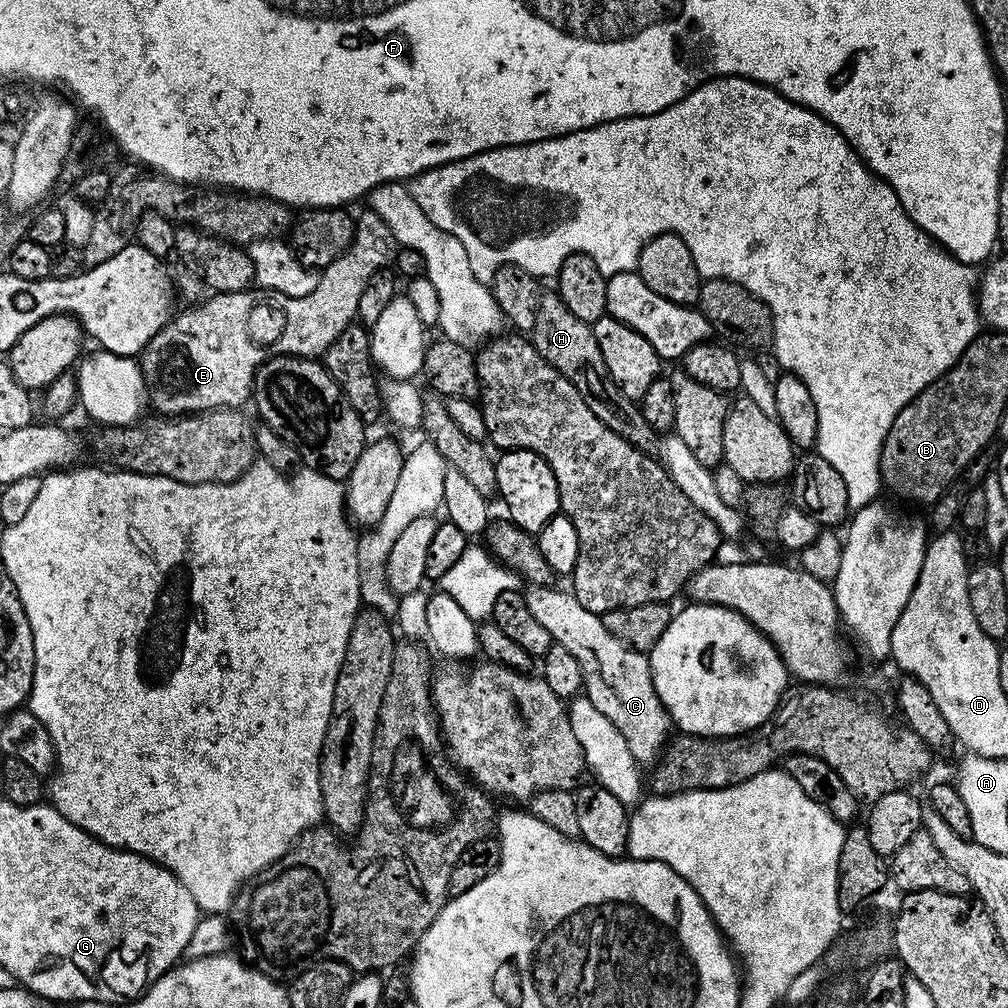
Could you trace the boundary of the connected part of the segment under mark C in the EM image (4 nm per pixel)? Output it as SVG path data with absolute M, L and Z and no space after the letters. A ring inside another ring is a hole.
M532 586L527 590L530 614L550 630L555 643L566 646L566 650L578 658L586 677L588 700L594 702L595 708L606 714L614 726L618 726L618 734L626 738L626 746L630 746L630 754L634 754L637 765L655 765L674 725L658 698L658 690L654 690L648 656L618 642L618 638L606 630L603 619L578 603L571 591L555 592L557 589L552 586Z

